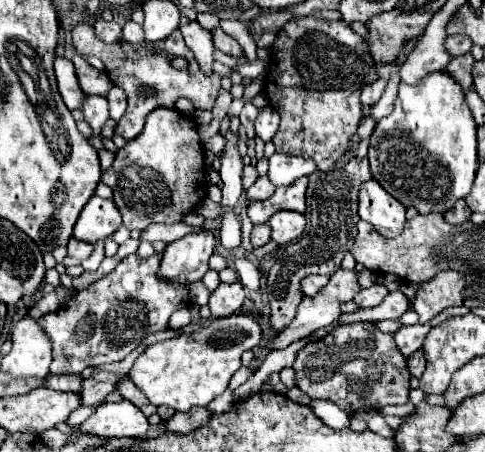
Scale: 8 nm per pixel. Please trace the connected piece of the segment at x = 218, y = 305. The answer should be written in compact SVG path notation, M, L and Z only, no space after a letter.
M240 282L220 284L212 292L208 306L210 306L210 312L214 318L222 318L222 316L230 316L230 314L240 312L244 298L246 298L246 292L244 292Z

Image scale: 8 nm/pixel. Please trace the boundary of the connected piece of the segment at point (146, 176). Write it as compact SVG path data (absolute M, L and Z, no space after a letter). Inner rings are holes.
M168 108L150 112L138 138L126 142L126 146L116 152L110 170L114 172L114 178L106 180L102 176L102 182L112 186L114 204L118 206L128 230L142 232L152 222L180 222L184 214L202 202L208 188L204 150L198 140L196 124L188 116Z

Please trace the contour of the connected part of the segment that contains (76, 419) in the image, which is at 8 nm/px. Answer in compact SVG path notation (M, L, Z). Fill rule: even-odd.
M80 406L78 410L74 410L74 412L68 416L66 424L68 424L70 428L78 428L78 426L80 426L80 424L82 424L82 422L84 422L84 420L94 412L94 410L96 410L96 408L90 408L90 406L84 408L84 406Z

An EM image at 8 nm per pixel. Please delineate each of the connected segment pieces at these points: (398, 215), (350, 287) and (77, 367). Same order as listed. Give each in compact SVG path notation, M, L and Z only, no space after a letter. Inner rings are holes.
M372 178L366 184L362 184L358 192L358 206L360 206L360 218L374 226L374 230L380 236L398 236L404 228L404 214L406 208L398 204L380 184Z
M338 270L338 272L334 272L334 276L330 278L330 282L316 296L302 298L302 302L298 304L298 312L296 312L292 324L286 326L282 332L278 332L278 336L270 338L268 344L266 344L266 350L286 348L286 346L290 346L296 340L300 340L304 336L310 336L312 332L320 330L320 328L330 326L338 318L338 314L340 314L340 304L346 302L346 300L352 300L358 290L360 288L358 288L358 272L356 270Z
M134 254L124 258L110 274L74 292L58 312L38 318L38 324L50 336L52 364L50 372L80 374L88 366L112 364L128 356L148 334L168 328L172 312L190 304L190 292L184 284L174 284L156 276L158 258L138 260Z

